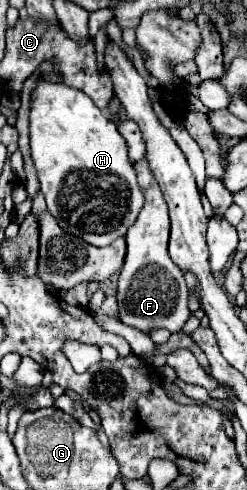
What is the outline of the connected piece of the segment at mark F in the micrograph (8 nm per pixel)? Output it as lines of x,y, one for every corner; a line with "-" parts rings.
146,158
134,164
138,184
144,190
144,206
134,222
134,226
126,232
126,258
118,278
118,320
150,334
156,328
180,328
186,324
190,310
188,310
188,292
186,282
182,278
182,270
170,260
168,256
168,234
170,234
170,220
168,220
168,206
162,198
160,186
152,176

